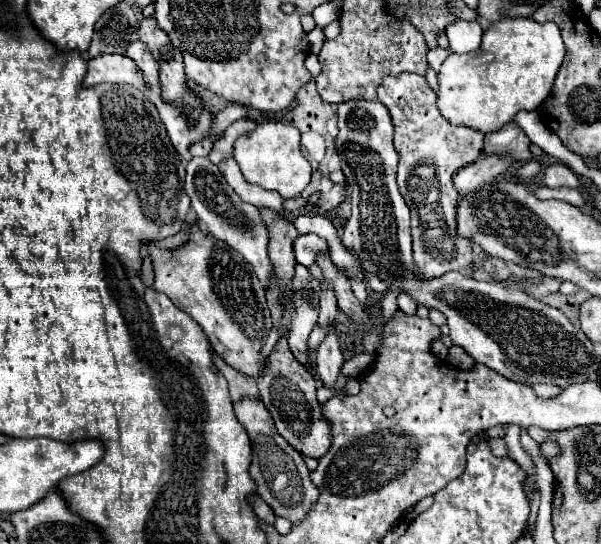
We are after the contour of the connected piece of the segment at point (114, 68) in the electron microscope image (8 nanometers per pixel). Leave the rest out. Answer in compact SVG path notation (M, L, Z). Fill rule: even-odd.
M101 54L99 58L89 60L89 70L87 70L87 78L83 80L83 86L93 86L101 82L131 84L137 90L147 92L147 84L143 82L139 68L125 54Z

